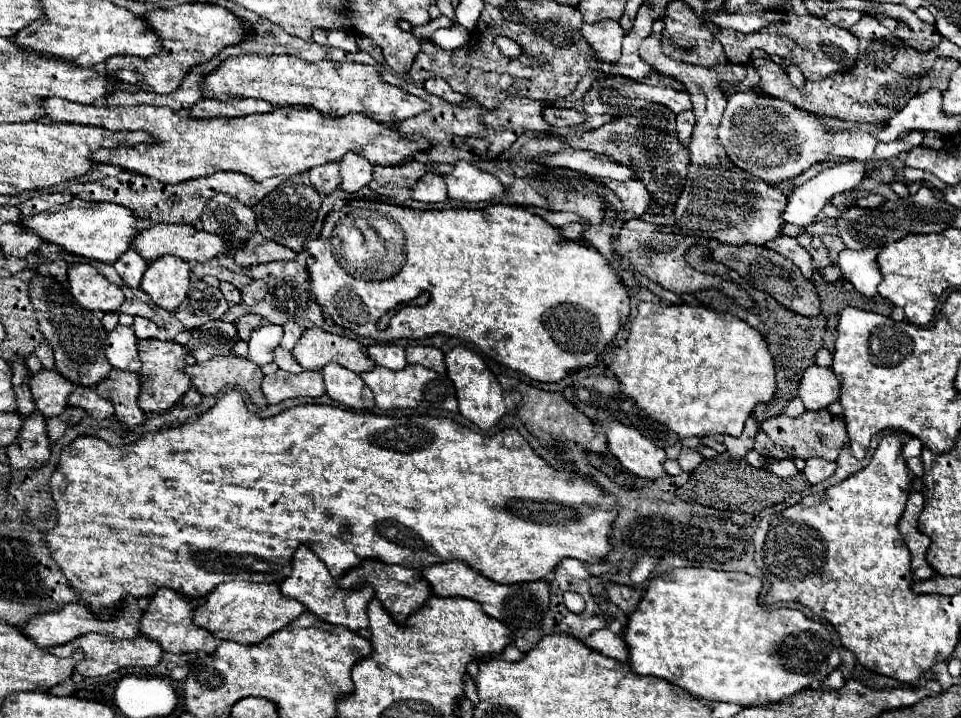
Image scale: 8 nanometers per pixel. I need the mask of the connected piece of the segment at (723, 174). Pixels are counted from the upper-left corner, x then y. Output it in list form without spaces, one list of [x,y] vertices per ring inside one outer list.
[[[656,20],[652,26],[652,34],[640,42],[639,55],[646,60],[656,72],[674,76],[688,86],[688,94],[692,96],[696,126],[690,140],[690,166],[686,176],[686,186],[682,192],[684,198],[684,214],[692,214],[692,220],[702,220],[702,226],[716,226],[716,232],[724,232],[726,238],[756,238],[766,244],[782,234],[786,222],[782,212],[788,204],[786,194],[746,170],[736,168],[728,158],[724,146],[718,140],[718,126],[726,108],[724,94],[718,90],[718,82],[742,82],[746,76],[746,68],[742,64],[726,64],[724,68],[700,68],[688,66],[684,62],[676,62],[660,52],[664,22]]]

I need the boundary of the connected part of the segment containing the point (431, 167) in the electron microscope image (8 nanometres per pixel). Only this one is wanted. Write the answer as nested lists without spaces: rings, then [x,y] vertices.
[[[406,160],[402,164],[396,164],[396,166],[376,166],[376,176],[372,180],[372,184],[368,184],[368,188],[372,188],[376,194],[380,196],[386,196],[390,202],[394,204],[400,204],[404,200],[410,198],[410,192],[412,192],[412,186],[428,172],[438,172],[442,170],[442,174],[452,174],[454,170],[454,164],[424,164],[424,162],[418,162],[418,160]]]

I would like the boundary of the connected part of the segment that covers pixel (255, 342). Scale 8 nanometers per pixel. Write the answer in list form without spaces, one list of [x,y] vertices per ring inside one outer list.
[[[262,324],[254,328],[248,340],[248,360],[252,360],[258,366],[272,362],[274,350],[278,348],[282,334],[284,334],[284,328],[274,324]]]

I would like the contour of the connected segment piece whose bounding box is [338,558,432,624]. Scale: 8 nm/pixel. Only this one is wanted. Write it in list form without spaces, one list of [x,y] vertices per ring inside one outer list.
[[[366,558],[362,560],[360,566],[356,568],[350,568],[346,574],[342,574],[338,578],[340,586],[344,588],[356,588],[358,584],[362,582],[370,582],[374,584],[374,590],[376,590],[376,598],[380,598],[380,602],[384,604],[384,608],[388,608],[388,612],[392,614],[392,618],[400,624],[406,624],[408,616],[418,612],[424,604],[426,598],[432,596],[432,588],[430,584],[424,580],[422,572],[420,570],[414,570],[414,568],[406,568],[406,566],[398,566],[398,564],[386,564],[386,562],[380,562],[380,560],[372,560],[372,558]]]

